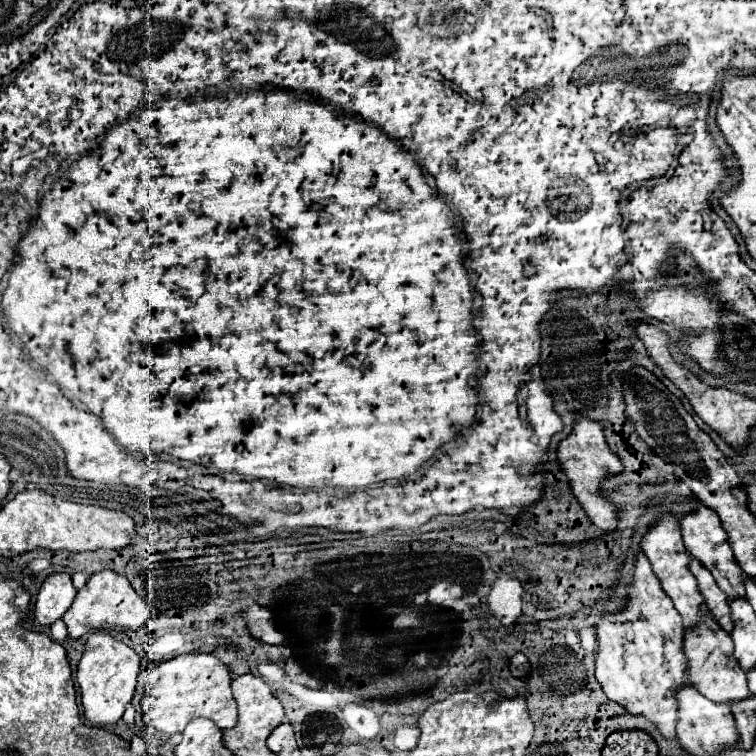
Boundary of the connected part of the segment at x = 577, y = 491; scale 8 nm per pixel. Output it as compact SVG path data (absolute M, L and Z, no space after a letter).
M582 412L576 414L576 422L574 422L572 432L558 444L558 464L564 472L564 476L568 478L572 494L576 496L578 504L588 514L588 518L600 530L616 530L616 506L602 498L600 480L608 474L622 472L622 464L620 464L618 456L608 448L604 434L602 434L602 426L596 420L588 418Z

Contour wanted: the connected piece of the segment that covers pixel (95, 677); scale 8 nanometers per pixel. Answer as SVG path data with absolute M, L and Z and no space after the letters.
M92 632L88 636L82 658L78 662L76 682L78 682L80 694L82 694L84 716L92 724L108 726L108 724L116 724L122 718L126 704L134 696L138 668L140 668L138 654L124 642L116 640L108 632Z

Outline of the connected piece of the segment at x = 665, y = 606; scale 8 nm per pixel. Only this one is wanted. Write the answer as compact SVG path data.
M638 550L628 598L618 612L602 614L596 624L596 680L604 694L632 714L648 716L666 738L676 738L674 690L690 684L686 678L686 656L682 654L682 616L662 590L644 552Z

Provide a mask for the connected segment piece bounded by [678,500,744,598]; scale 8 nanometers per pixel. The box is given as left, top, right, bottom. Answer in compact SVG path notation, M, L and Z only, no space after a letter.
M694 500L694 504L696 504L696 510L688 512L686 516L682 516L682 518L678 520L678 522L680 522L680 530L682 530L682 538L684 538L686 552L688 552L692 558L700 560L702 566L706 566L706 568L712 572L716 584L718 584L726 594L730 594L730 598L734 598L734 594L744 596L744 586L742 586L742 582L744 582L744 572L740 570L738 562L736 562L736 558L734 558L734 552L730 550L726 532L724 532L722 526L720 526L720 518L714 514L714 510L706 508L702 502Z

